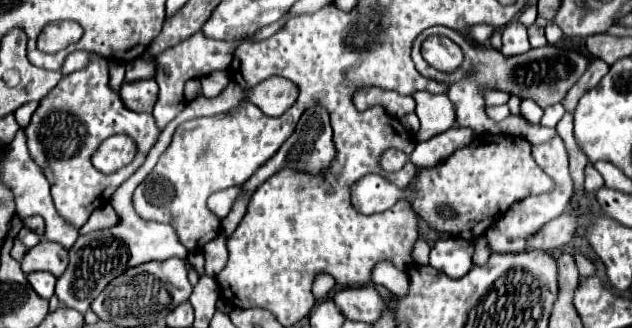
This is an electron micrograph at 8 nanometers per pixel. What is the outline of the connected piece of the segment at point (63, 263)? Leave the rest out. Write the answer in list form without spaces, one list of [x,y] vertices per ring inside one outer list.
[[[39,241],[35,247],[31,247],[23,261],[21,261],[21,269],[25,273],[33,273],[33,271],[49,271],[55,277],[59,277],[69,263],[69,255],[67,249],[63,249],[59,243],[55,241]]]

